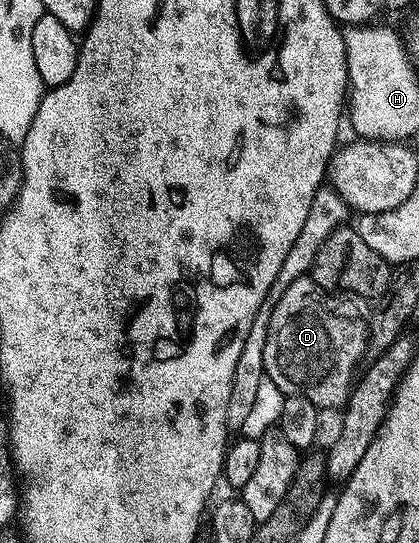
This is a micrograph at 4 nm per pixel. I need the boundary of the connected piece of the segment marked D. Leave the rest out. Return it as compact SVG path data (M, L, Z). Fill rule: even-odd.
M303 277L292 281L284 289L284 297L270 310L264 341L265 378L271 379L285 396L303 395L319 409L342 409L356 382L358 362L367 351L367 300L326 291L314 279Z

